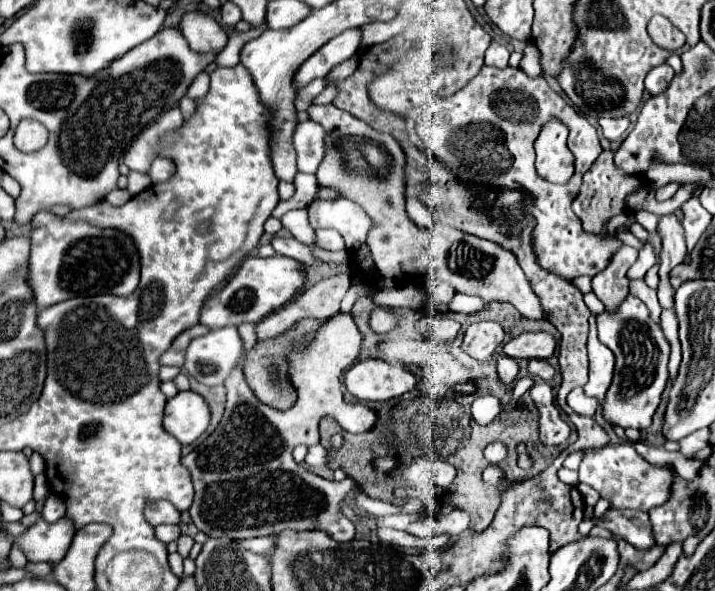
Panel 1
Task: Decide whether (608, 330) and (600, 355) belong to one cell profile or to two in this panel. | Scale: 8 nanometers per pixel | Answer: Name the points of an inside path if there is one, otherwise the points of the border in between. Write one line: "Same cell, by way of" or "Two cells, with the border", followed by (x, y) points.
Two cells, with the border (596, 318), (598, 338), (603, 345), (609, 347), (615, 356), (614, 375), (610, 387), (605, 393), (605, 398), (600, 402)

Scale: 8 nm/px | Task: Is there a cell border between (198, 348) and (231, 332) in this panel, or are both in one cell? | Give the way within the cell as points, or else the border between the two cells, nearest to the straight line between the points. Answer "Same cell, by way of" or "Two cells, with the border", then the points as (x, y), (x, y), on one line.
Same cell, by way of (201, 353)

